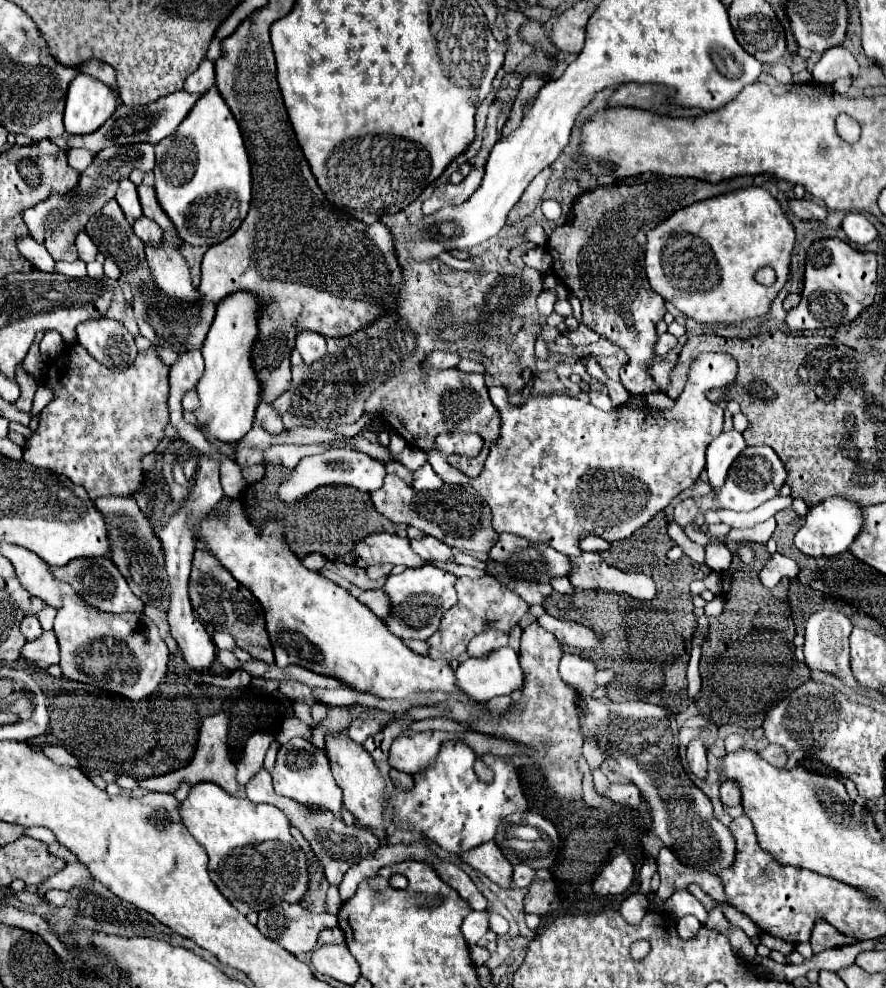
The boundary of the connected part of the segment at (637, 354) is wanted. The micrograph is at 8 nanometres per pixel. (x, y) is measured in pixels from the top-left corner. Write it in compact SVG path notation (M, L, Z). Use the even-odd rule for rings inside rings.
M765 175L733 177L713 185L699 179L667 177L647 185L597 187L577 199L571 221L553 229L547 243L553 257L553 275L581 299L583 323L629 355L629 363L621 369L621 383L631 395L645 397L659 391L655 379L649 375L649 365L655 357L655 325L667 311L663 297L649 287L645 277L647 231L687 205L733 189L761 185L763 181Z

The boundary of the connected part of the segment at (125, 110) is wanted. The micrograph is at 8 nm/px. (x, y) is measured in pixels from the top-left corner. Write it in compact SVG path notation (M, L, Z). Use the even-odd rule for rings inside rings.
M177 91L167 97L157 99L155 103L151 103L147 107L119 105L115 115L111 119L107 119L105 125L101 125L97 131L93 131L89 135L71 135L67 145L71 149L87 149L91 153L99 153L101 147L113 147L113 145L129 145L129 143L153 143L155 145L161 139L165 139L167 135L175 133L175 129L187 117L187 113L191 111L191 107L195 105L195 101L199 97L201 95L189 95L187 91Z

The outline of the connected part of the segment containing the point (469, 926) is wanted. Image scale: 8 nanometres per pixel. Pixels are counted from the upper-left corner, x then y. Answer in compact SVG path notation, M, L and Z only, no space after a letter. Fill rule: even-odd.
M471 911L465 917L461 931L465 935L465 941L469 945L475 945L489 931L489 911Z

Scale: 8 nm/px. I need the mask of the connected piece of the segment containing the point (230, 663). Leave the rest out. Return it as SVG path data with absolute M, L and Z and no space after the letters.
M219 651L219 653L217 653L217 661L219 661L221 665L225 665L227 669L231 669L231 671L235 671L237 667L241 669L241 661L239 661L231 651Z

